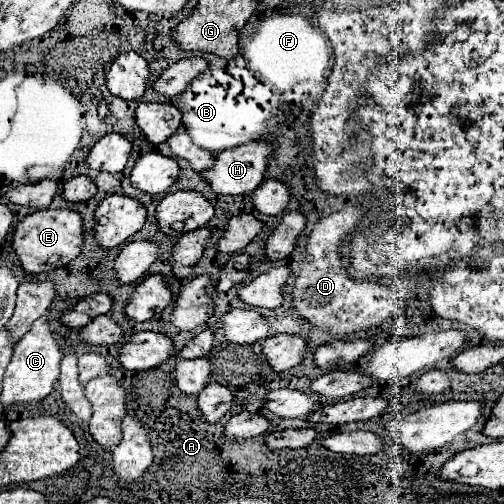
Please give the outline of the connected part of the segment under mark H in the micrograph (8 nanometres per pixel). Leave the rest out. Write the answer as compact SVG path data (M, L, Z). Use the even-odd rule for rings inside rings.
M252 142L252 144L232 148L232 150L224 150L216 154L214 166L208 170L202 170L200 176L210 184L214 194L250 194L264 180L266 160L270 152L272 152L272 146L268 142Z

